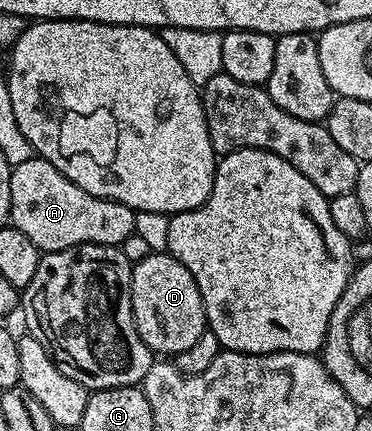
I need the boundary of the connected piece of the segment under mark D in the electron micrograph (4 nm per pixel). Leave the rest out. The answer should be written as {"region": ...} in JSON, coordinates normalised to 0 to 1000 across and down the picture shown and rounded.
{"region":[[[409,585],[390,599],[360,606],[352,617],[352,717],[358,719],[358,747],[368,756],[368,775],[379,794],[411,821],[438,831],[465,831],[487,821],[487,812],[508,812],[508,803],[524,800],[530,784],[540,784],[546,770],[559,768],[556,731],[540,691],[540,673],[530,673],[530,654],[487,608],[462,594],[457,585]]]}

